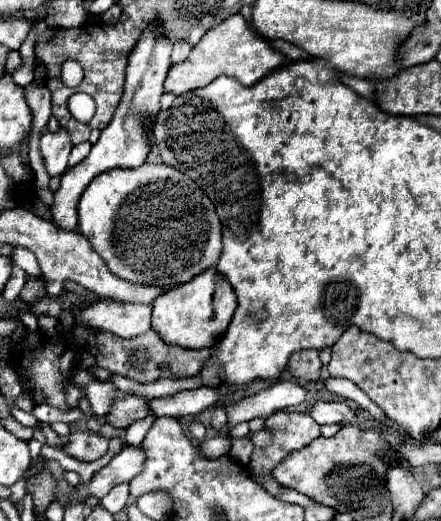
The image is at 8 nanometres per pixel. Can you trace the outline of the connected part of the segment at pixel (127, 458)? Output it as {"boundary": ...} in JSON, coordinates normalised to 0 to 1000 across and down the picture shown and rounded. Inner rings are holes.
{"boundary":[[[283,854],[270,873],[261,873],[247,893],[238,893],[229,904],[211,912],[202,931],[188,942],[188,954],[215,950],[229,958],[243,950],[261,931],[270,927],[293,927],[302,916],[311,916],[329,900],[329,869],[320,866],[324,858],[302,858]]]}

